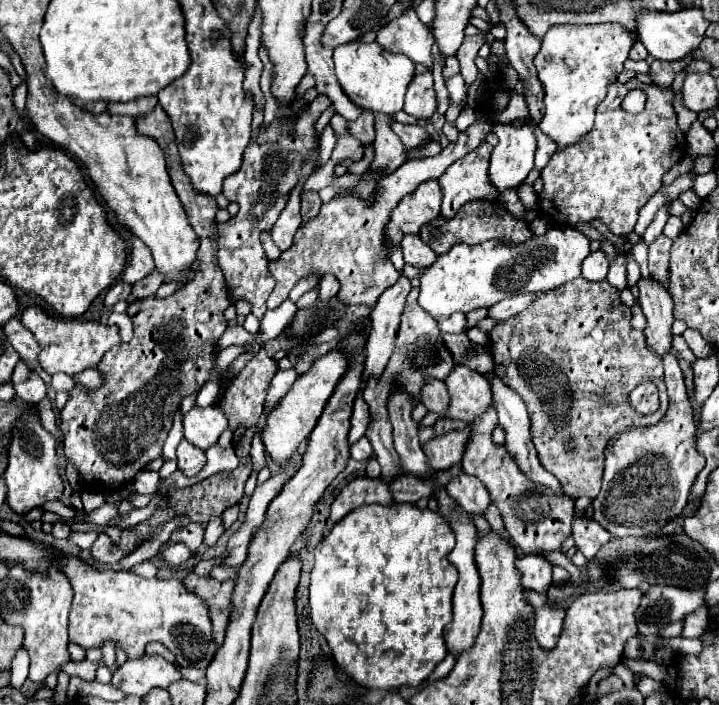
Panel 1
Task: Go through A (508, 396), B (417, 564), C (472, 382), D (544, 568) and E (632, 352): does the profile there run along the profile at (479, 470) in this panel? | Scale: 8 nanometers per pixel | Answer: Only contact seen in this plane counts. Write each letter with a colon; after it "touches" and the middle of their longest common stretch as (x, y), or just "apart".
A: touches (527, 476)
B: apart
C: touches (480, 415)
D: touches (528, 553)
E: touches (569, 496)

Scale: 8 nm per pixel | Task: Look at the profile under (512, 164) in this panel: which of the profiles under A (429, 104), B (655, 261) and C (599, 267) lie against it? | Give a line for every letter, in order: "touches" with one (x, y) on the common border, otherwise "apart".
A: apart
B: apart
C: apart

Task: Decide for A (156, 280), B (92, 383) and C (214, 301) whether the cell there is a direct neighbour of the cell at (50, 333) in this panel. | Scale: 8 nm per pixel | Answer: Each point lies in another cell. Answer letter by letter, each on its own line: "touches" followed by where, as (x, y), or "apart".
A: apart
B: touches (84, 369)
C: touches (107, 352)

